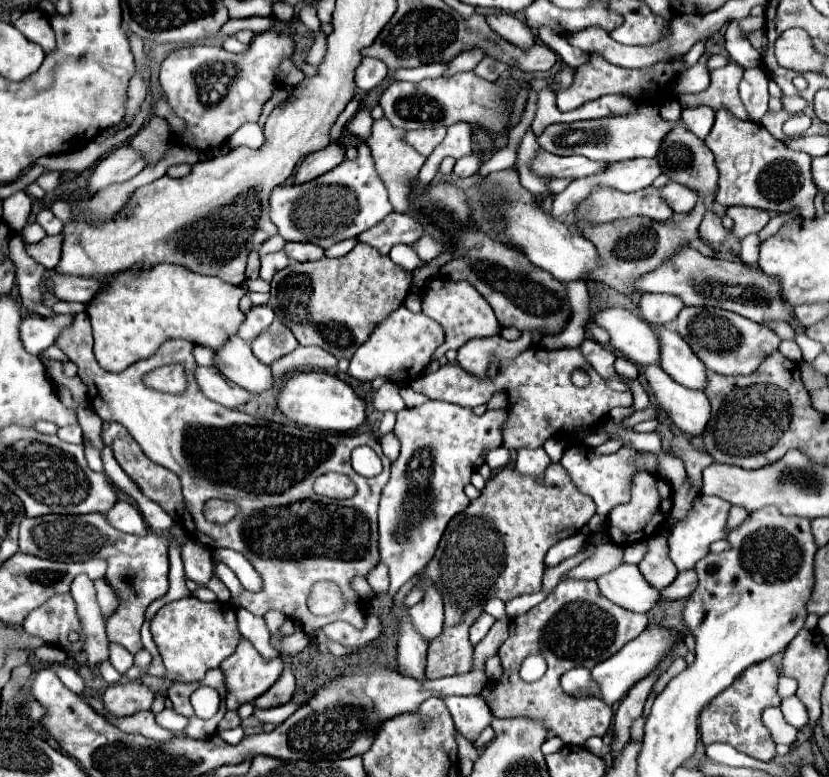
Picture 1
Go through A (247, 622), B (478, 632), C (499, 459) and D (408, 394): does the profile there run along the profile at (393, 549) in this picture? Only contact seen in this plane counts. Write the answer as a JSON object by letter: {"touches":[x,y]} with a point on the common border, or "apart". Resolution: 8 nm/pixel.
{"A":{"touches":[377,510]},"B":"apart","C":{"touches":[491,450]},"D":{"touches":[418,405]}}

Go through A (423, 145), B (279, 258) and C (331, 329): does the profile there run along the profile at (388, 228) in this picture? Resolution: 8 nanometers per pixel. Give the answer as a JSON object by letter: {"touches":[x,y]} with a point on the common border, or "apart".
{"A":"apart","B":"apart","C":{"touches":[373,247]}}

